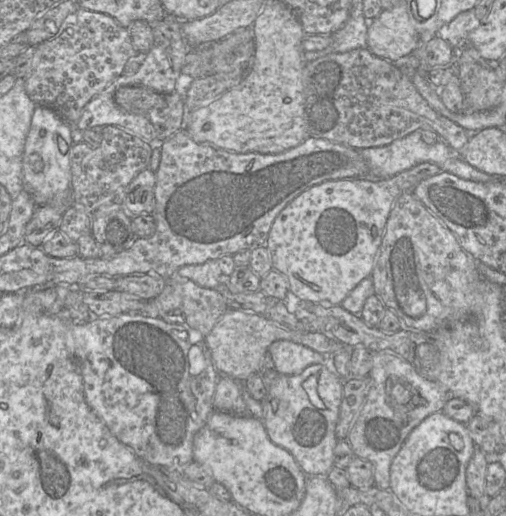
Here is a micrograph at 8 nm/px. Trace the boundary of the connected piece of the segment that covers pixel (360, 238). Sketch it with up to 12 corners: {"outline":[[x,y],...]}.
{"outline":[[438,172],[329,180],[266,242],[289,295],[341,304],[371,276],[396,199]]}

